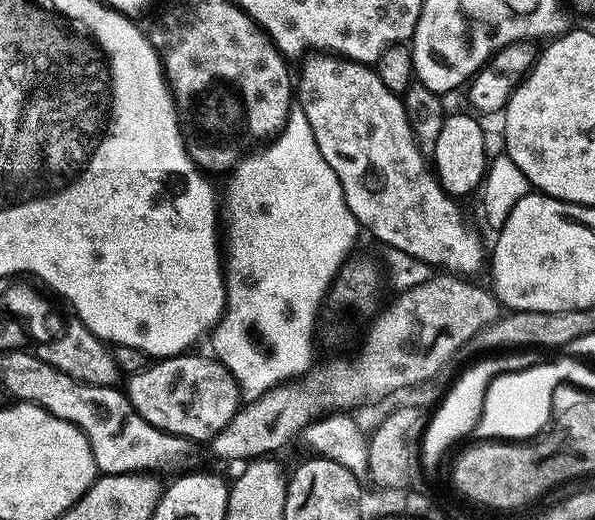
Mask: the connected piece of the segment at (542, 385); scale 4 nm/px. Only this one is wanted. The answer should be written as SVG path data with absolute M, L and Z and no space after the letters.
M570 356L558 361L562 368L554 368L554 360L542 360L538 366L501 374L492 379L473 437L478 440L530 440L541 435L551 421L550 405L554 402L556 388L564 384Z

